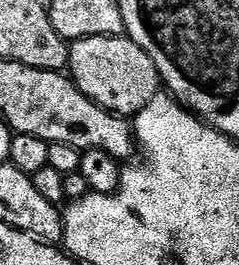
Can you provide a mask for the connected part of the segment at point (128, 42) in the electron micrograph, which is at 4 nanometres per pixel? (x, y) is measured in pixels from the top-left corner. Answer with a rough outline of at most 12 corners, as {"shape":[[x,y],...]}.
{"shape":[[132,38],[69,46],[69,74],[101,108],[134,116],[161,90]]}

